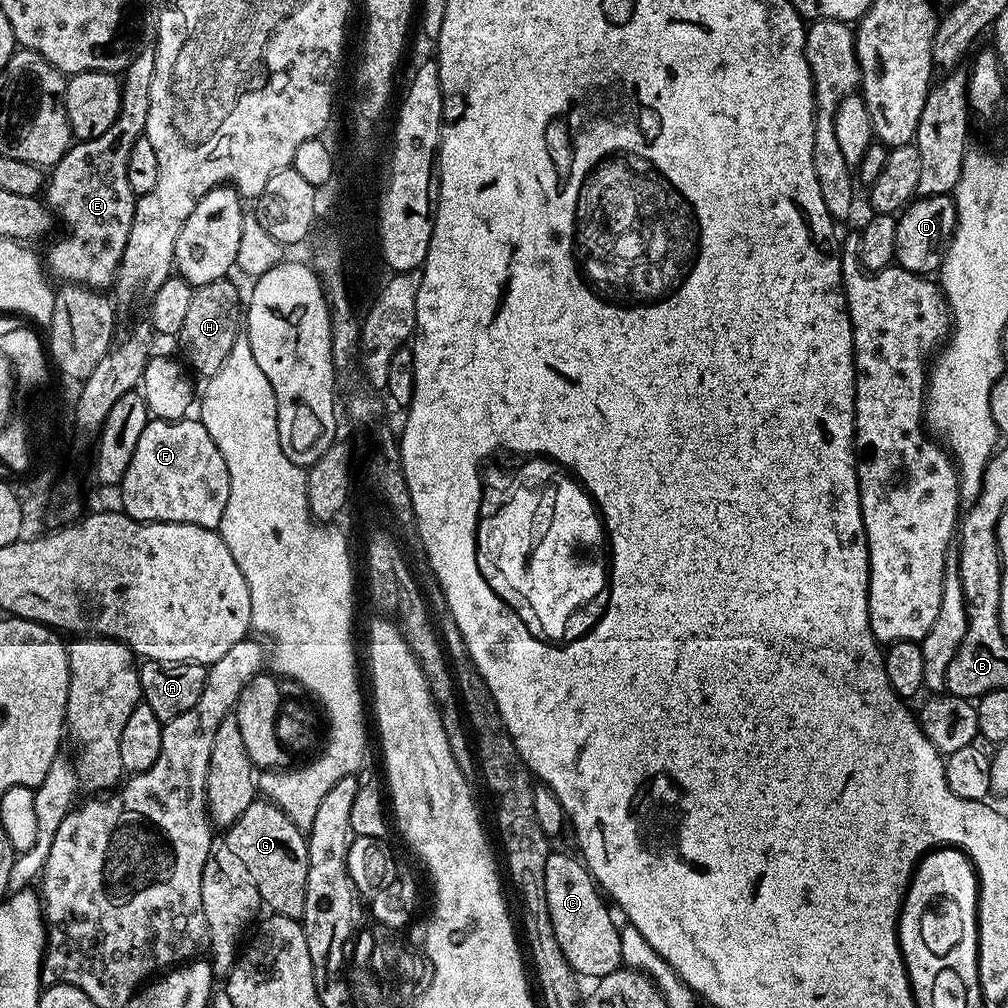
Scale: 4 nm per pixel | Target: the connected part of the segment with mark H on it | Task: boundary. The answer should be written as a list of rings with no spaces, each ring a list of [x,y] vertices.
[[[232,278],[199,285],[192,293],[190,307],[178,337],[181,352],[179,355],[183,363],[197,377],[200,375],[201,378],[207,378],[218,374],[218,370],[222,370],[222,362],[226,362],[226,358],[230,355],[230,350],[234,350],[234,342],[241,339],[241,336],[242,292],[240,296]]]

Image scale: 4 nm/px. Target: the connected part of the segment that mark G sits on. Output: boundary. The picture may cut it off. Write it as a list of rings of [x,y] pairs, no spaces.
[[[258,798],[226,830],[226,843],[231,853],[239,857],[246,866],[260,895],[261,905],[269,913],[285,916],[291,920],[300,920],[304,908],[309,904],[308,878],[313,875],[310,853],[310,840],[307,835],[280,807],[271,800]]]

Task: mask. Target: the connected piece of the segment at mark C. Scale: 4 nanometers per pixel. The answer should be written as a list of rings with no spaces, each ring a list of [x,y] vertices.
[[[549,851],[546,858],[546,906],[554,926],[554,938],[558,938],[566,962],[581,977],[599,978],[621,967],[621,929],[612,921],[613,909],[606,903],[587,864],[573,856]]]

